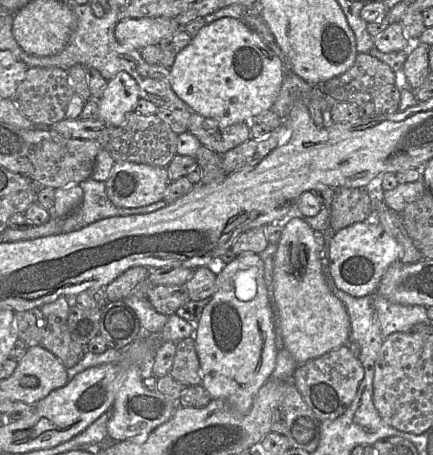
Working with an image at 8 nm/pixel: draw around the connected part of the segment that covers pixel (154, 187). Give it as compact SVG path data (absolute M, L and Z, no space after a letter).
M127 161L115 162L105 181L108 198L116 206L125 208L163 200L169 184L167 167Z

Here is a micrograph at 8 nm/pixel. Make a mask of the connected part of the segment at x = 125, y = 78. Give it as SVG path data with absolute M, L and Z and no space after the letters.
M125 71L108 80L99 102L99 119L107 126L122 125L135 111L139 100L139 87L135 79Z

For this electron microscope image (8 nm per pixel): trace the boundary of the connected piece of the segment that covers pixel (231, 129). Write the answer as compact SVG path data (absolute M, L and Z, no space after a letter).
M192 113L188 132L196 136L202 145L221 155L251 138L247 122L222 125L198 113Z

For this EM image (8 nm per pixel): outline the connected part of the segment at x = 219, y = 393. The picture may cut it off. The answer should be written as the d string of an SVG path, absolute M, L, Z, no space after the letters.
M244 252L217 273L217 289L195 324L193 335L202 383L211 399L226 400L239 414L247 414L260 388L272 377L278 349L274 313L259 254Z

